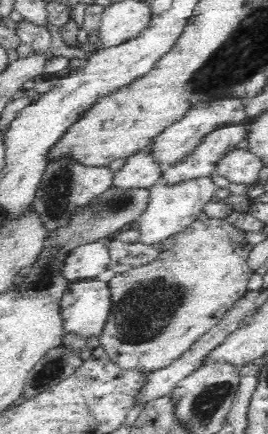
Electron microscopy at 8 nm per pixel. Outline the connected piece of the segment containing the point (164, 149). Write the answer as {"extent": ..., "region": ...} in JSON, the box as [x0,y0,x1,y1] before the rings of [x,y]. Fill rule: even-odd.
{"extent":[153,99,249,166],"region":[[[221,99],[221,101],[209,103],[206,106],[195,107],[193,111],[189,111],[189,115],[183,117],[181,121],[173,123],[171,127],[167,127],[161,135],[153,139],[156,157],[163,161],[165,166],[175,163],[177,158],[187,155],[197,145],[198,140],[205,135],[205,132],[213,129],[217,124],[225,122],[247,123],[249,117],[245,113],[245,106],[246,104],[238,99]]]}

